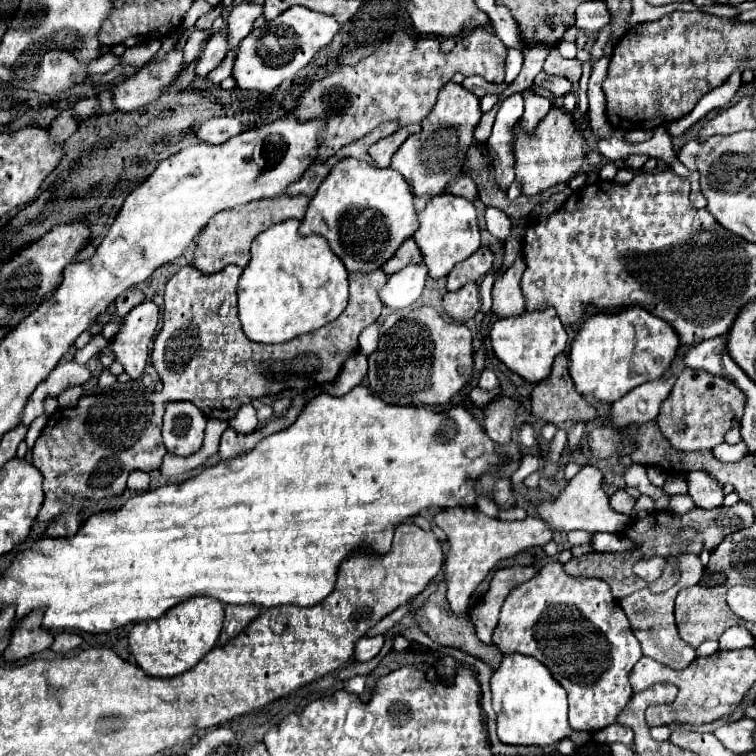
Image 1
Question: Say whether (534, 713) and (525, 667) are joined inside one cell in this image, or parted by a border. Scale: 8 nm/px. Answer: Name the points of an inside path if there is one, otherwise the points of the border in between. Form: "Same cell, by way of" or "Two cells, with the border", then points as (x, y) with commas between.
Same cell, by way of (530, 690)

